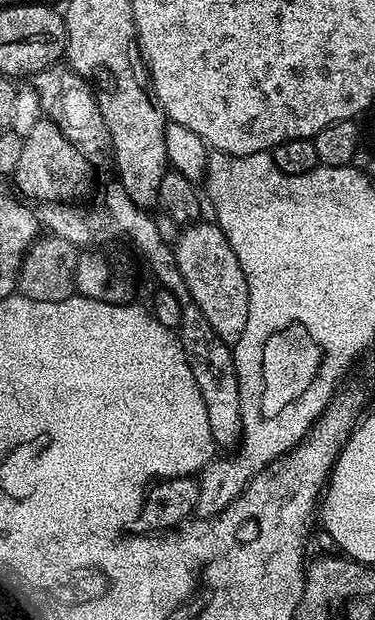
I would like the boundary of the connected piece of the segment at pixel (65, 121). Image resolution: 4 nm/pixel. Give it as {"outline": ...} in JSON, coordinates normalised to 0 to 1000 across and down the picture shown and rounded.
{"outline":[[[123,106],[91,119],[83,131],[85,142],[101,150],[117,187],[155,203],[157,213],[219,248],[245,260],[283,250],[293,235],[293,221],[280,205],[277,189],[269,185],[261,156],[240,132],[205,121],[181,106]]]}

